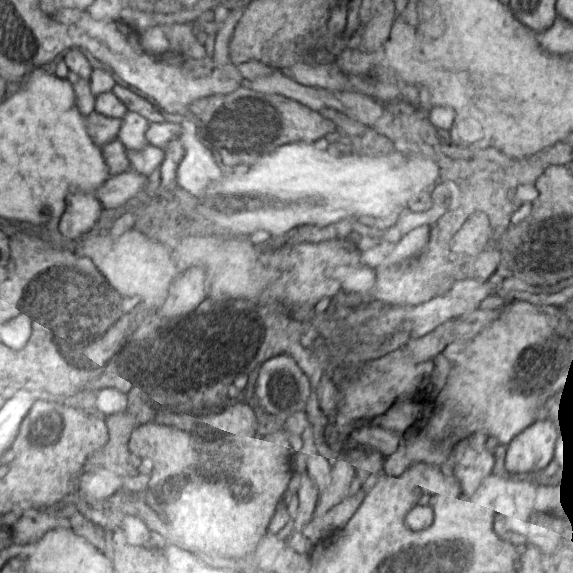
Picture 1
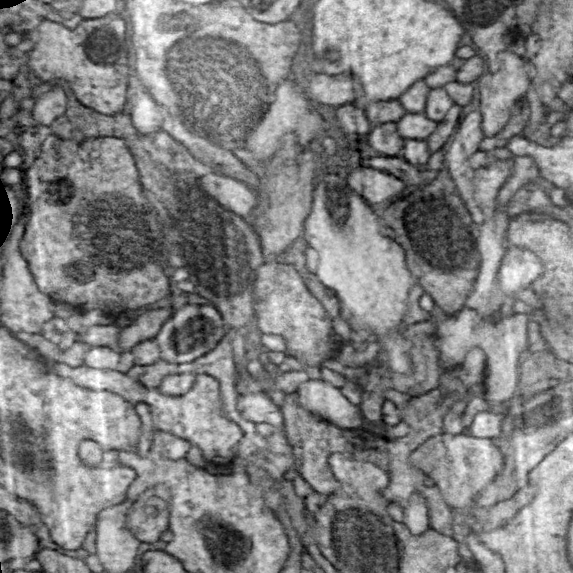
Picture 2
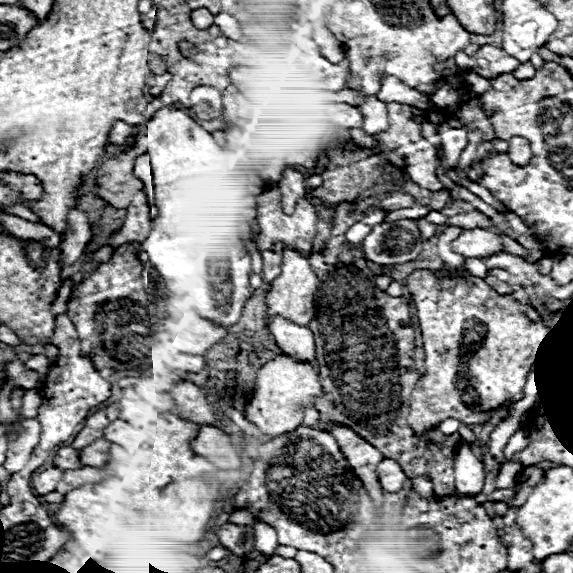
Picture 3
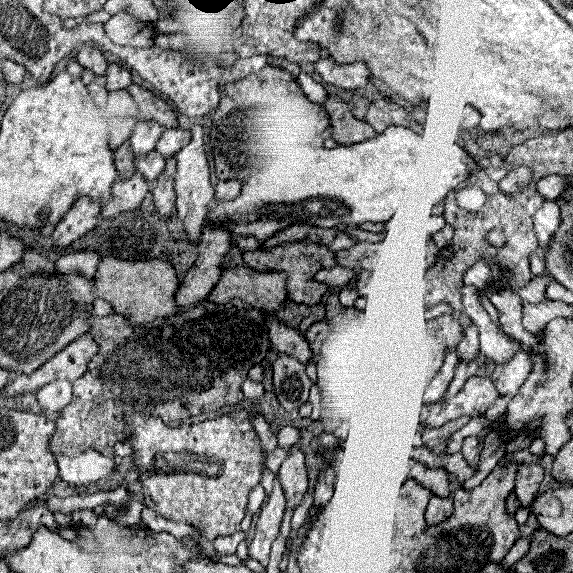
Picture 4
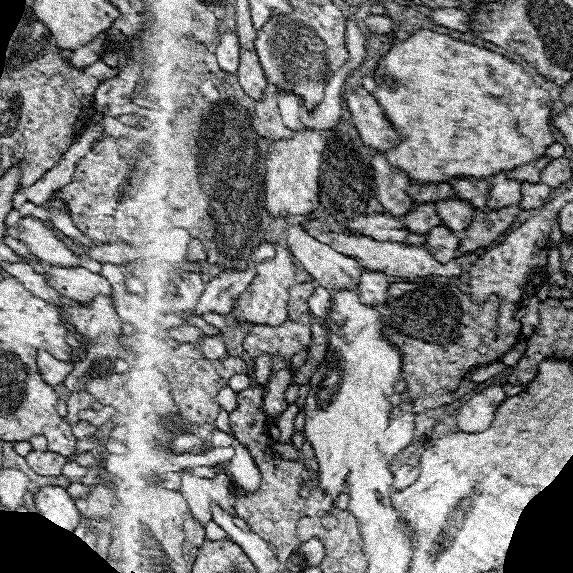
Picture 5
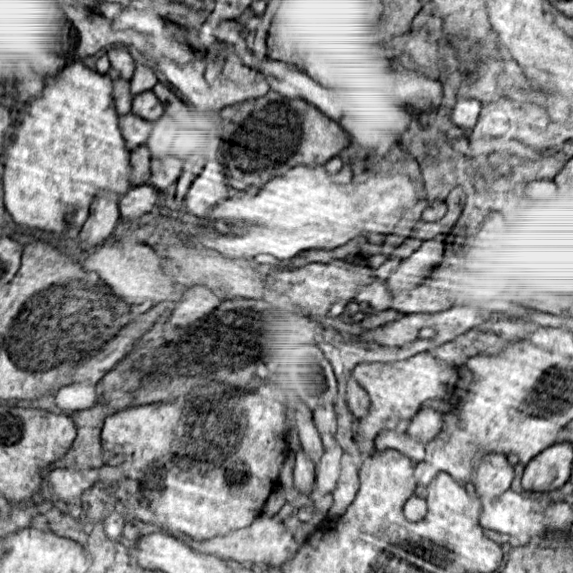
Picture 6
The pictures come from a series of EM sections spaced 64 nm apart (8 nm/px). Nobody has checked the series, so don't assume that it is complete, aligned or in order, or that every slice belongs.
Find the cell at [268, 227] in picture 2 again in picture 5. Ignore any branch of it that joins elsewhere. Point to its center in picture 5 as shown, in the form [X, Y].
[265, 300]

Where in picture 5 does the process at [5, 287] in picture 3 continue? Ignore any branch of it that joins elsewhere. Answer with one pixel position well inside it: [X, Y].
[562, 333]

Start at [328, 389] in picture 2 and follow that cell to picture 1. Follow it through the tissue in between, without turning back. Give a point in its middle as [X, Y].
[411, 244]

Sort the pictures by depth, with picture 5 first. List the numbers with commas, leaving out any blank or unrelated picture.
5, 4, 3, 1, 6, 2

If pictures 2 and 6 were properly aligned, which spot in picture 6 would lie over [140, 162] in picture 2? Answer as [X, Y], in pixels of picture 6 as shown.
[135, 402]

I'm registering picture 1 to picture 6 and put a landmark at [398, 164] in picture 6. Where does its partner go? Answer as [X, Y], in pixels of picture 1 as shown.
[383, 153]

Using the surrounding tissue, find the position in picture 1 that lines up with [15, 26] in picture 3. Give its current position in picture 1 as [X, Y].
[534, 14]

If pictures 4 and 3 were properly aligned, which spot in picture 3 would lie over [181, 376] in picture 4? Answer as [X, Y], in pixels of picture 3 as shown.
[378, 356]

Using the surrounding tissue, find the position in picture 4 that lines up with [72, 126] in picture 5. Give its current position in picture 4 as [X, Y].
[163, 534]

